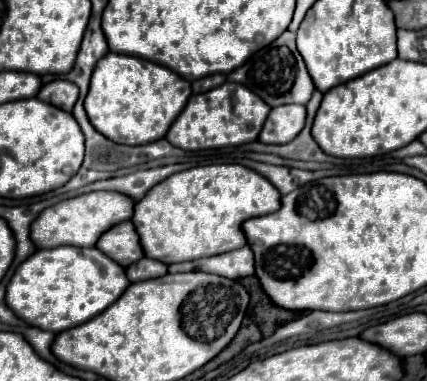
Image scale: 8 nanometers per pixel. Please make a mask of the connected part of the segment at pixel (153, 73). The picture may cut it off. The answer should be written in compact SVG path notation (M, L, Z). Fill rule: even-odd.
M108 52L94 68L90 90L84 100L88 118L100 134L118 144L146 144L166 136L170 124L182 112L190 98L190 82L150 60Z

